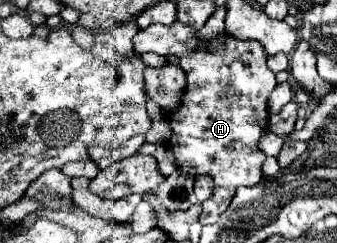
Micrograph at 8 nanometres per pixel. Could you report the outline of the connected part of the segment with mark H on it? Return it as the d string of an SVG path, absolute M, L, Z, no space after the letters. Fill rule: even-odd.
M172 23L172 25L150 25L144 31L138 33L146 33L146 31L178 31L184 33L178 35L178 41L184 41L184 45L178 49L178 57L182 63L182 69L186 71L188 83L182 95L182 101L178 105L178 109L170 111L170 127L172 127L172 137L170 137L170 145L176 157L176 165L190 177L200 177L200 175L210 175L214 179L214 197L210 197L210 201L202 203L202 215L200 215L200 223L202 225L210 225L214 223L230 205L236 187L240 185L256 185L262 179L262 161L266 159L266 155L258 149L258 139L266 127L268 121L268 97L276 87L276 75L268 69L266 65L266 51L262 49L262 45L258 45L258 41L238 41L234 37L226 37L220 35L212 41L200 41L194 37L194 31L188 25L182 23Z

